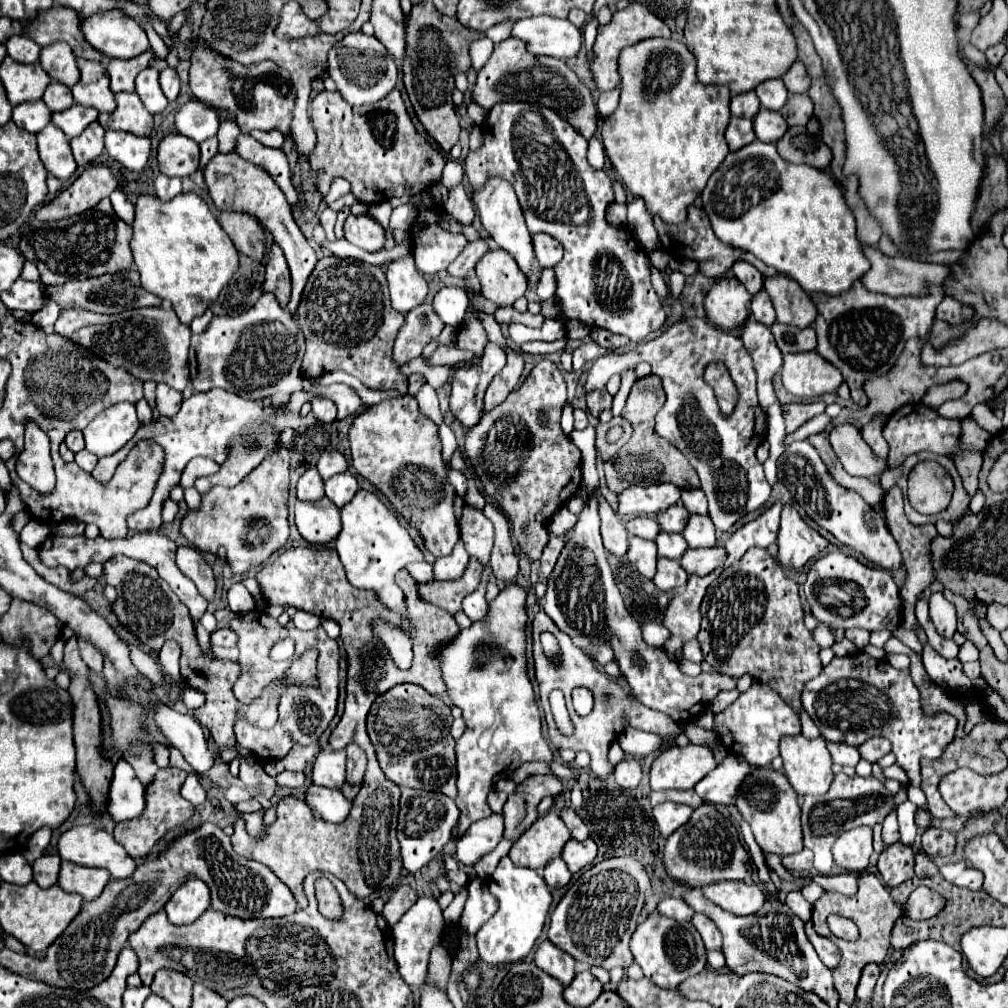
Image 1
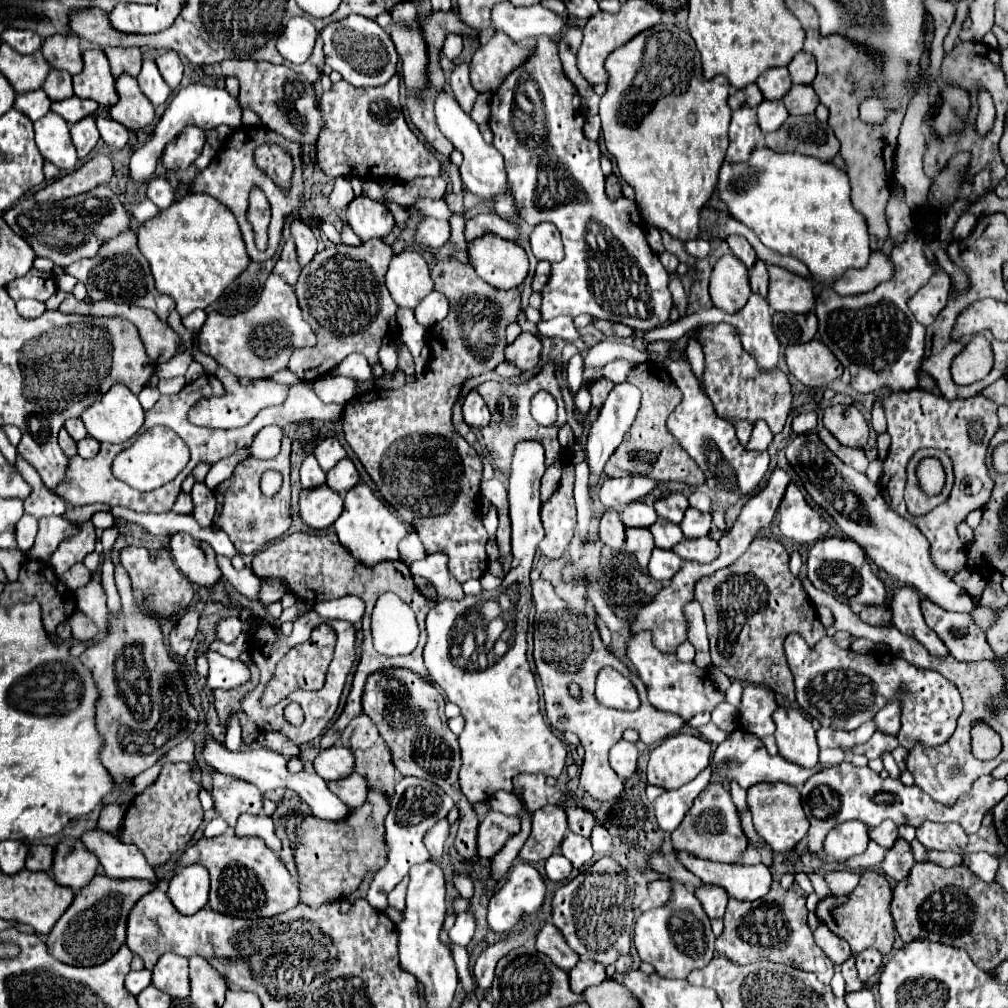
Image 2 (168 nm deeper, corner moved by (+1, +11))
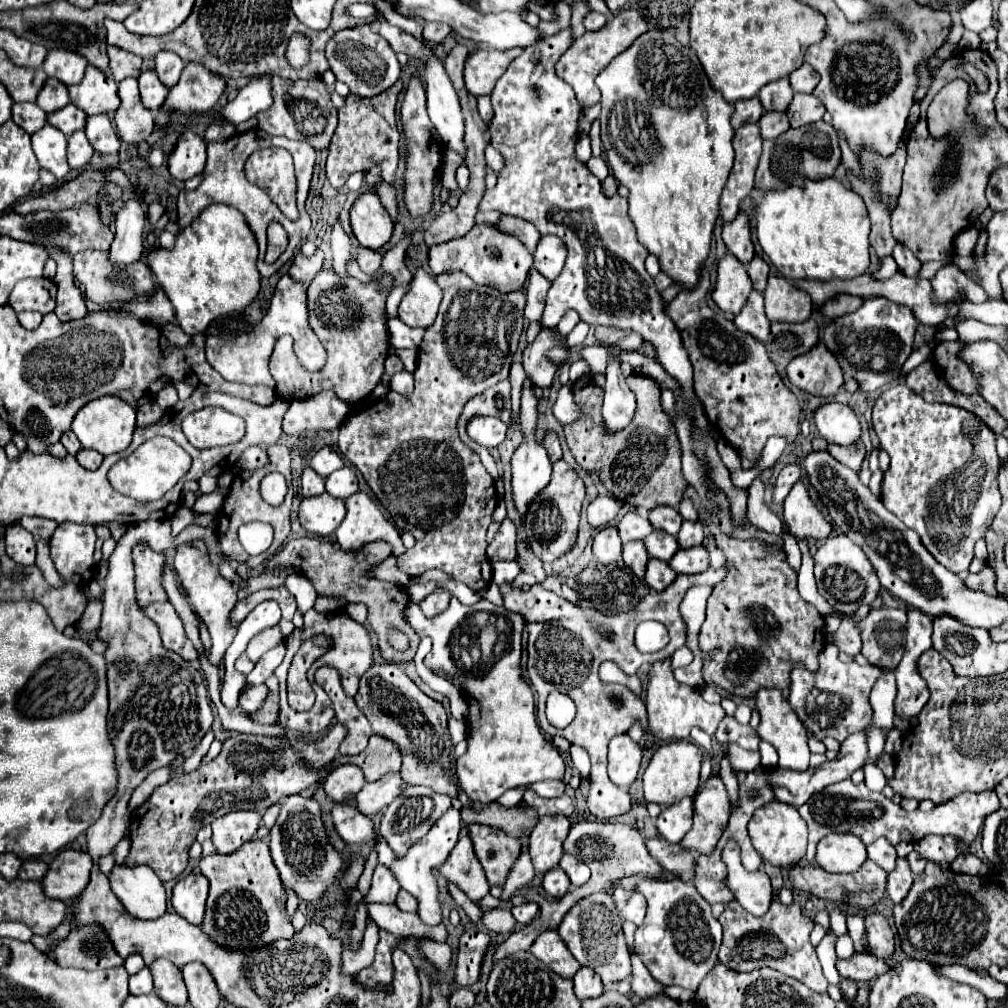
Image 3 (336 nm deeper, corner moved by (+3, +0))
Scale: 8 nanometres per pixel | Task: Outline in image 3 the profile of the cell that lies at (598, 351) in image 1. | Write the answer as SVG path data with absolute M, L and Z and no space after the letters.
M752 291L744 309L734 317L734 325L766 345L770 335L770 321L764 315L764 295Z

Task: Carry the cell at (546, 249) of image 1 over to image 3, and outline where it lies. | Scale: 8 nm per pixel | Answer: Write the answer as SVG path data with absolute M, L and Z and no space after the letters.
M546 235L538 241L538 247L534 251L532 267L538 273L542 273L548 281L552 281L562 271L564 259L566 259L566 245L562 245L562 241L558 237Z

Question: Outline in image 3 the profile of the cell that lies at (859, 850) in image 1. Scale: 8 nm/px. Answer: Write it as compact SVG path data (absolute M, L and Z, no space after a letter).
M826 835L818 843L816 863L830 873L854 873L866 861L866 845L854 835Z

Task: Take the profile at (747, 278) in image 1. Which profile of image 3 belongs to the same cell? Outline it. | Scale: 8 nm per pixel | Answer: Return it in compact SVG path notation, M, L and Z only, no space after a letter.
M738 213L738 217L722 227L722 239L728 247L728 251L748 265L754 257L754 247L750 243L750 229L748 229L748 217L744 213Z

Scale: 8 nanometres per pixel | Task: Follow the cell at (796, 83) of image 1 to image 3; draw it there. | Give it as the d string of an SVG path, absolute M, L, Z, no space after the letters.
M802 63L802 67L798 67L796 71L790 73L790 85L796 93L812 93L814 87L818 85L818 81L820 81L818 73L806 63Z

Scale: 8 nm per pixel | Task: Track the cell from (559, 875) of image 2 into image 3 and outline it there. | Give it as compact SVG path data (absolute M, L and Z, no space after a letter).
M560 867L556 869L550 869L546 875L544 875L544 891L550 895L550 897L564 897L570 889L570 879L566 877L566 873L562 873Z

